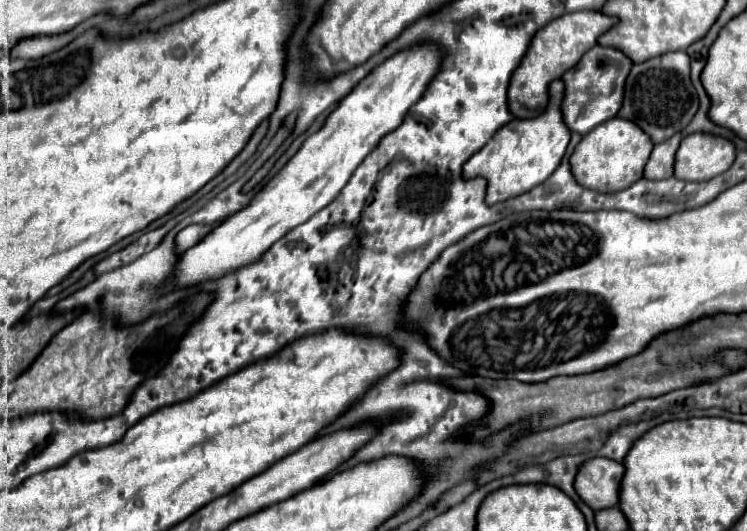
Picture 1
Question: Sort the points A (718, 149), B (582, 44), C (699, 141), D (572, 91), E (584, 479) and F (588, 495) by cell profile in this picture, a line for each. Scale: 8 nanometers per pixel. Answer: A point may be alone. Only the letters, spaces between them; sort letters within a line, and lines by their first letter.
A C
B
D
E F

